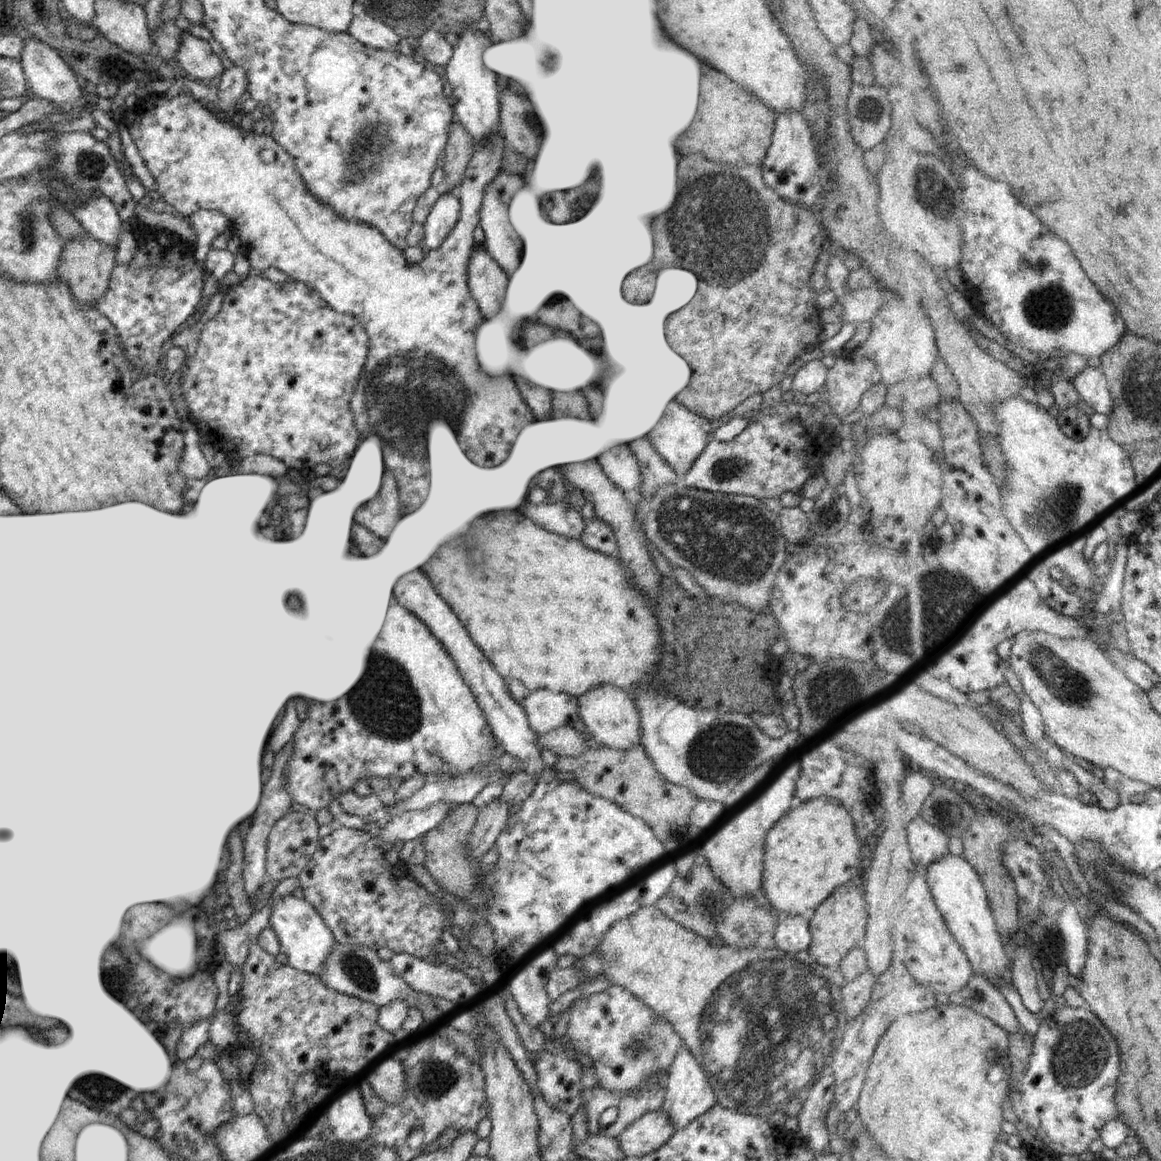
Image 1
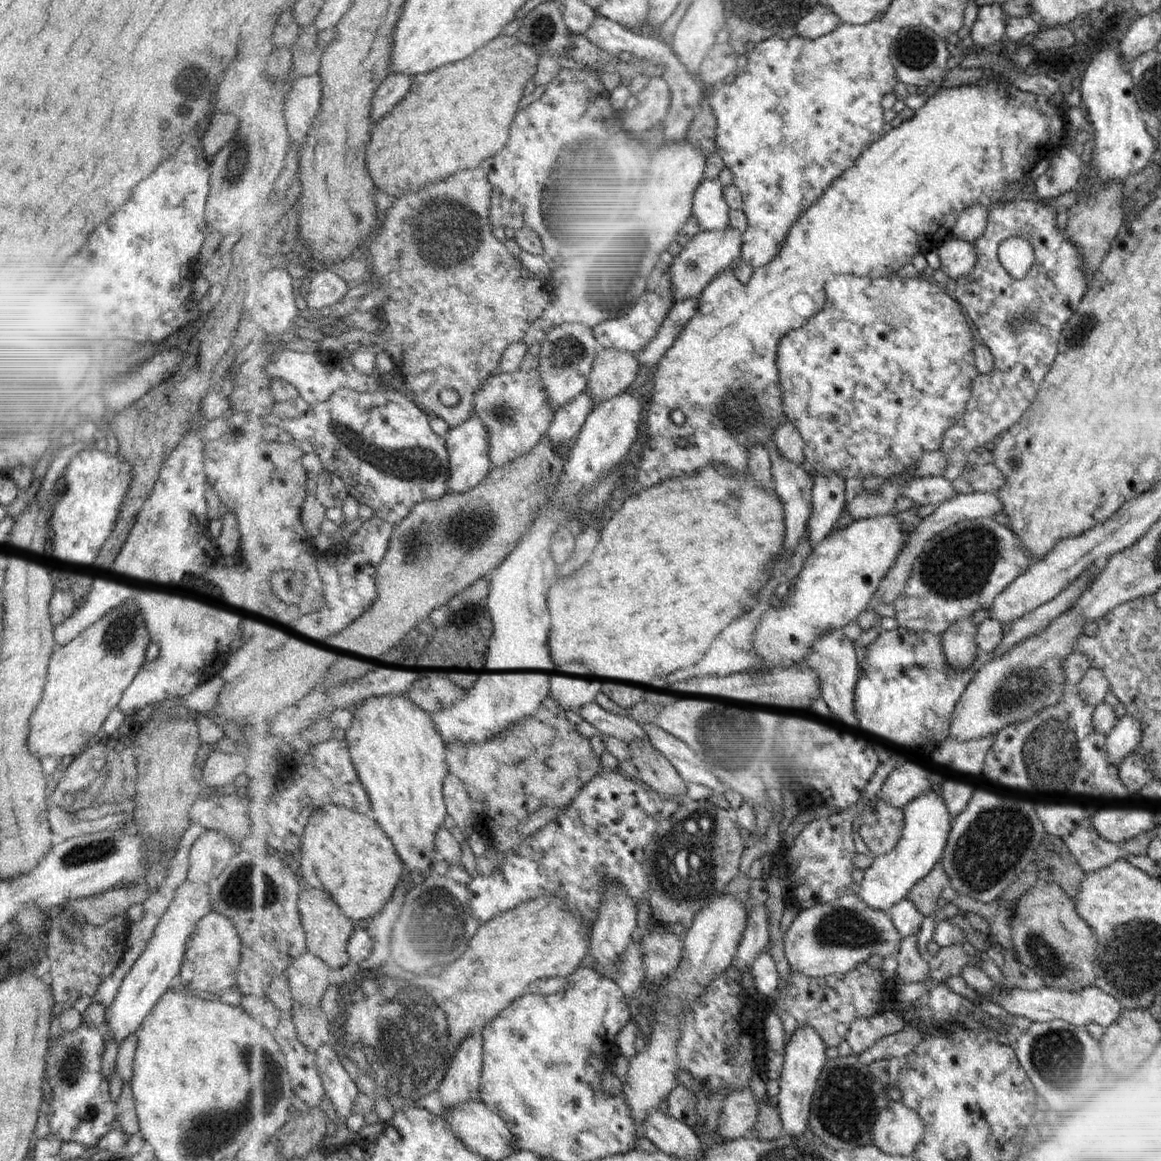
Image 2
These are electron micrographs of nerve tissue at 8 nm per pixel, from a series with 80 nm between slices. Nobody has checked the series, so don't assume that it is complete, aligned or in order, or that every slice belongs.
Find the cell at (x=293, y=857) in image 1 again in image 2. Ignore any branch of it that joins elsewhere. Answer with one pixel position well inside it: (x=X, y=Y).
(x=881, y=828)

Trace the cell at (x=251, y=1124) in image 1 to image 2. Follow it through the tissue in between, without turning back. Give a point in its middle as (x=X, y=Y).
(x=897, y=1131)

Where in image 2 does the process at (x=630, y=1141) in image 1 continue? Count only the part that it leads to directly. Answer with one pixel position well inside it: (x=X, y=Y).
(x=484, y=1134)

